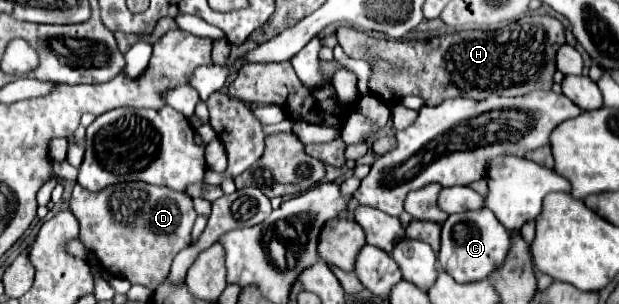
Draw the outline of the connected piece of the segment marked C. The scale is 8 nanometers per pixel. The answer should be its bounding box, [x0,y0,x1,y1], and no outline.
[438,208,510,282]

